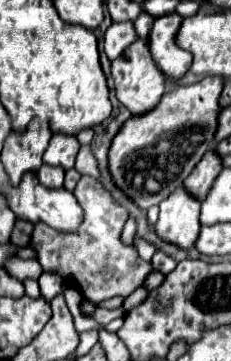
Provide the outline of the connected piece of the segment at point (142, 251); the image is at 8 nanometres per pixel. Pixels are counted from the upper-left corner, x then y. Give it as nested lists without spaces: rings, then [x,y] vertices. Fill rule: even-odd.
[[[138,234],[134,236],[134,240],[132,240],[132,244],[134,244],[134,248],[138,250],[138,254],[140,254],[140,258],[142,258],[142,260],[146,260],[146,262],[148,262],[148,260],[152,258],[152,254],[156,252],[156,246],[154,246],[152,242],[148,242],[146,238],[142,238],[142,236],[138,236]]]

